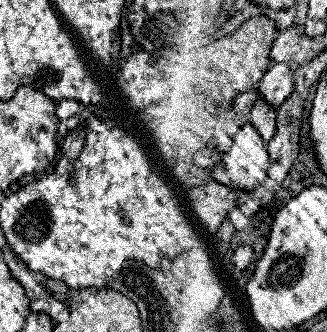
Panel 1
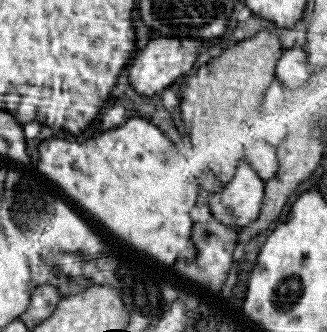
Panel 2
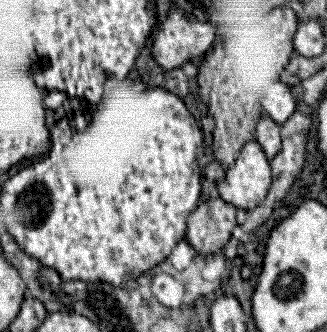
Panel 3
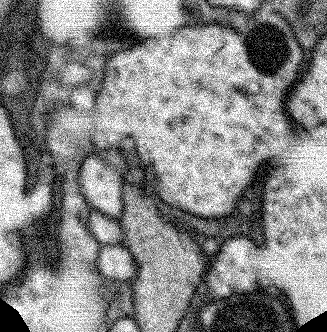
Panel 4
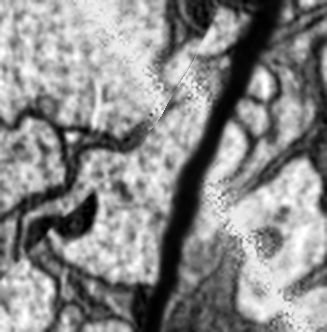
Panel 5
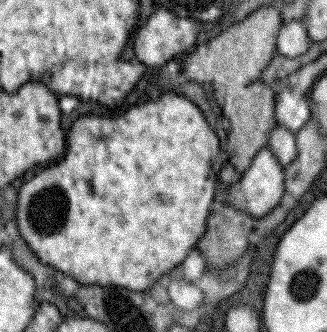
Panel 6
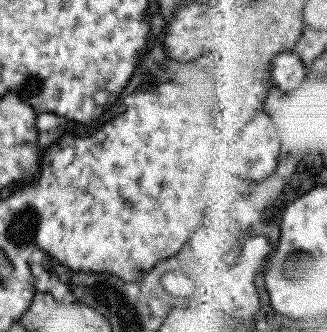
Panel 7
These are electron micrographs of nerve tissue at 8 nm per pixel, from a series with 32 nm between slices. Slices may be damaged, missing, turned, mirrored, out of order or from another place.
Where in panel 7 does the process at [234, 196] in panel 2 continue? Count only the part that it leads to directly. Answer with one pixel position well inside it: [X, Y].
[255, 159]

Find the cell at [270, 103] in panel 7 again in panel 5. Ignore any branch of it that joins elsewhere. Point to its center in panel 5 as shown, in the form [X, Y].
[254, 113]

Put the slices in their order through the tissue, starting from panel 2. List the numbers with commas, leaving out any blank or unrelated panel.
2, 5, 4, 6, 3, 1, 7

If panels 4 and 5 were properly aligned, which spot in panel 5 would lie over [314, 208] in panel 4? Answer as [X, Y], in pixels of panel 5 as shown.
[105, 82]

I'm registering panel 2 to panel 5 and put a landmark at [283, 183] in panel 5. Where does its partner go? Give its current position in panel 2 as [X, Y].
[300, 224]

